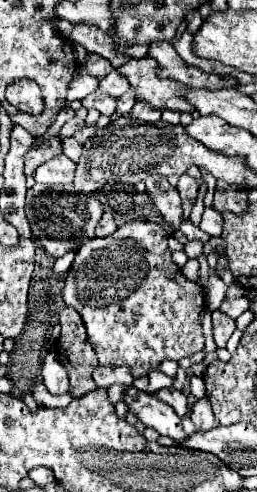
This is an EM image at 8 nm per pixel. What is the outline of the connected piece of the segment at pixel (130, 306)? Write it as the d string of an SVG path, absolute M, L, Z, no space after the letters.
M132 221L118 227L108 237L94 237L86 241L64 279L62 299L68 307L74 307L88 329L88 341L94 345L100 365L128 367L134 379L146 377L156 371L164 359L180 361L192 353L202 351L202 313L206 309L206 295L198 283L188 281L180 267L172 261L168 249L168 235L162 225L154 221Z

